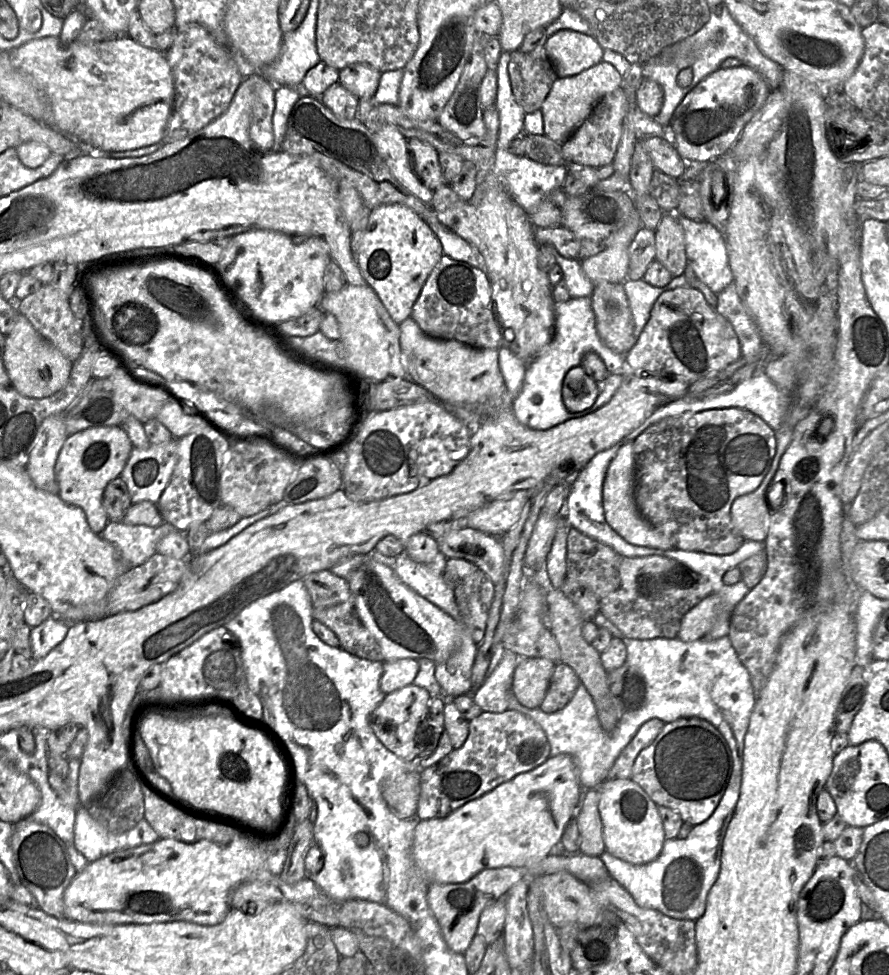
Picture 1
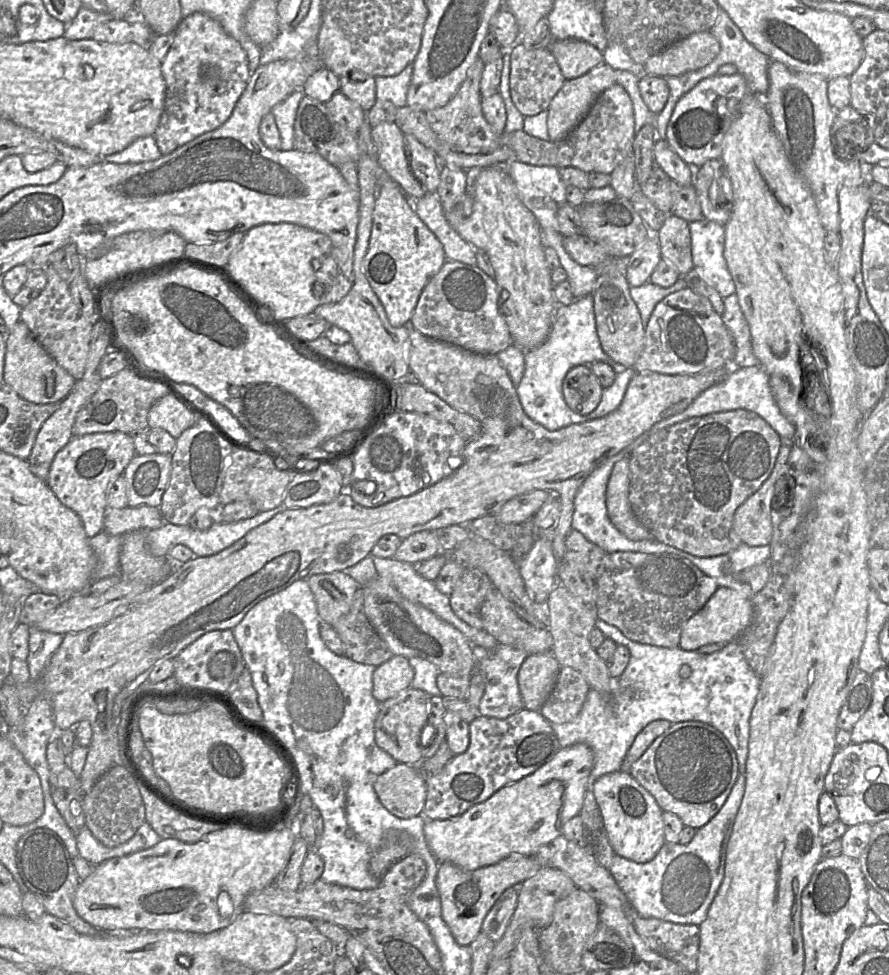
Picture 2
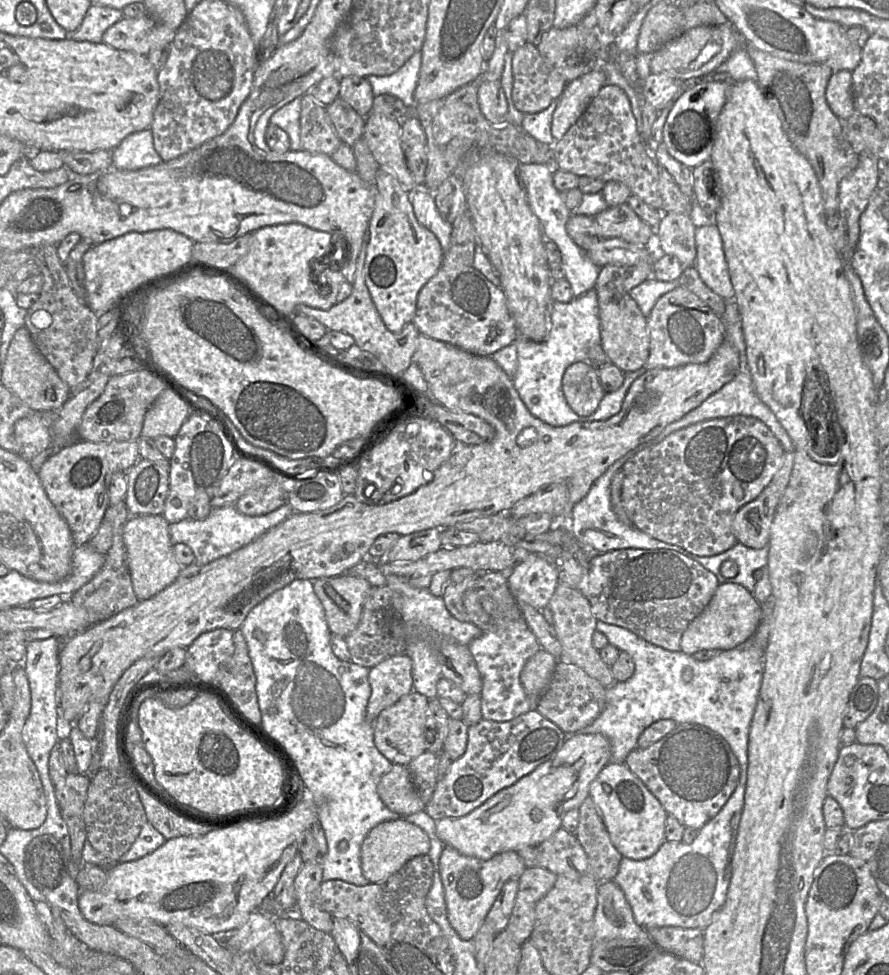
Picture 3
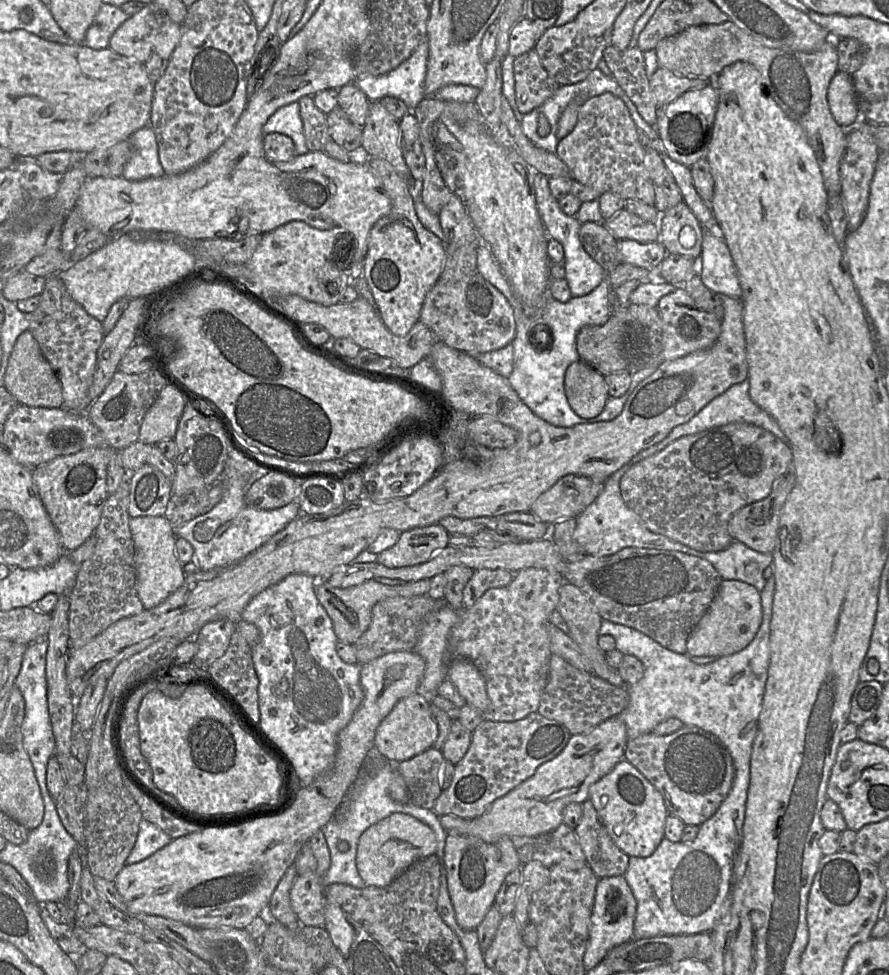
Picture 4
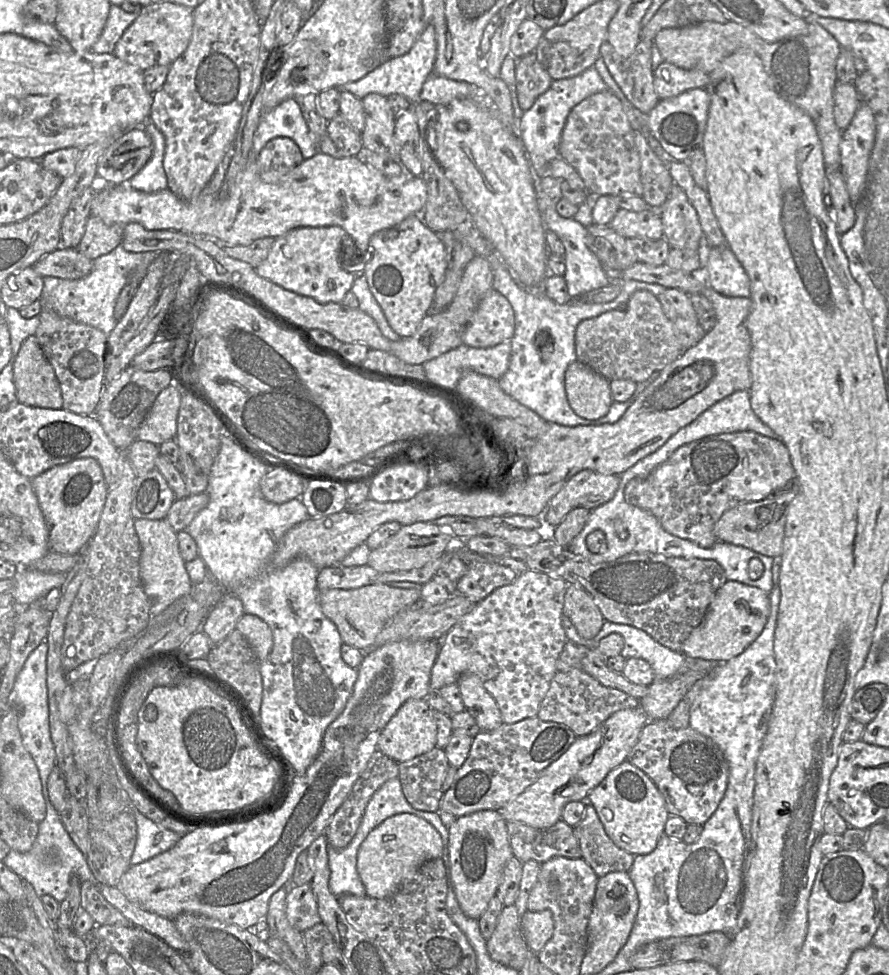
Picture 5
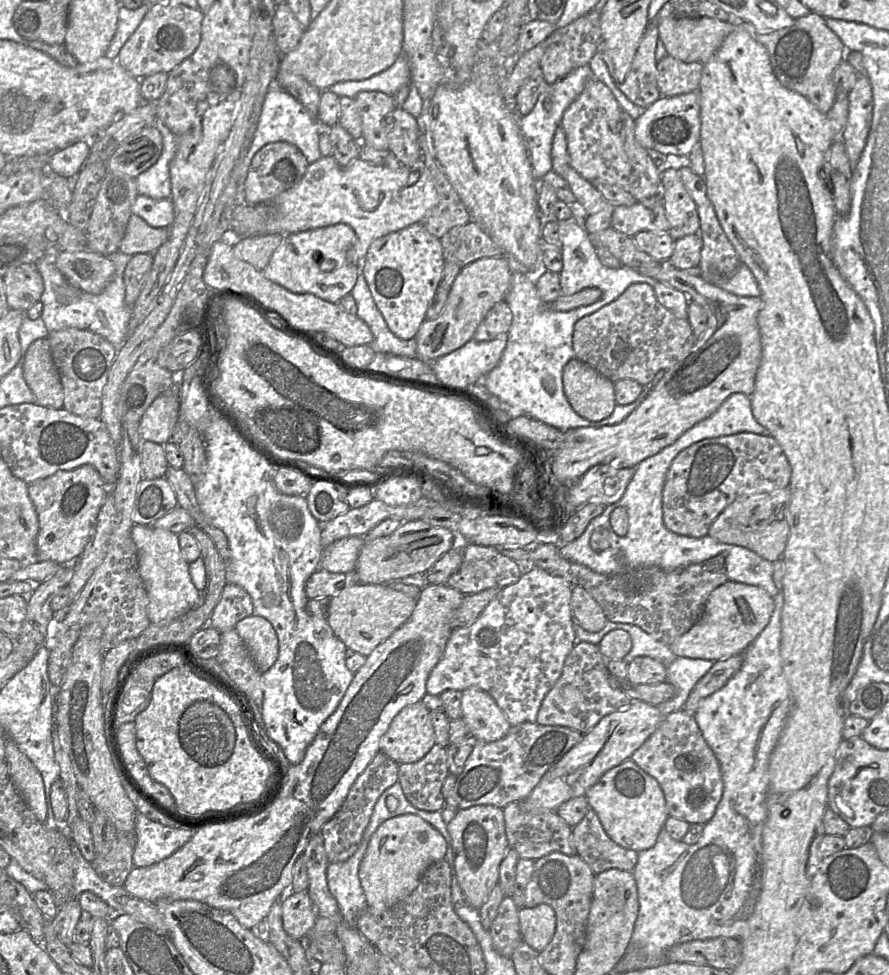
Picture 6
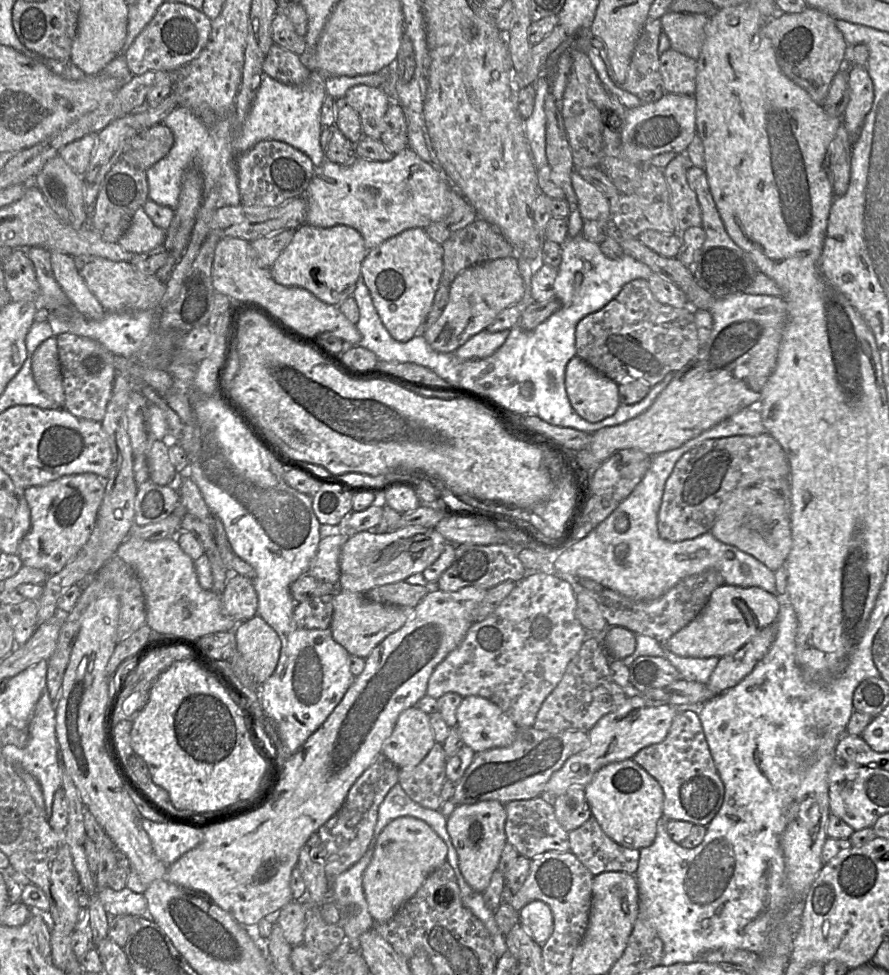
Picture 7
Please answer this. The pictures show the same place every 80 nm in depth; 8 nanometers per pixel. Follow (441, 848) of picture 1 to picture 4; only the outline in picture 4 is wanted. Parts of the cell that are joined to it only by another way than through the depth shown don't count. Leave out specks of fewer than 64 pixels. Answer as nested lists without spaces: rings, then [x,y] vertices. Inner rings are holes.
[[[618,716],[611,717],[586,733],[572,735],[558,756],[540,765],[530,778],[496,799],[481,816],[442,815],[440,824],[447,835],[472,836],[487,843],[495,843],[506,836],[532,837],[548,833],[563,823],[563,812],[568,804],[583,804],[589,798],[590,786],[624,759],[628,741],[624,722]]]

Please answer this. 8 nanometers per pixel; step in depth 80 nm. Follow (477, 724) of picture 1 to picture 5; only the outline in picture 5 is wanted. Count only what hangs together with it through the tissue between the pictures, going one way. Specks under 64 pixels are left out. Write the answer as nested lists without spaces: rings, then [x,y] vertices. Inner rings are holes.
[[[537,716],[514,724],[503,723],[493,731],[480,730],[473,738],[467,759],[457,769],[451,787],[443,793],[438,811],[449,812],[457,818],[481,810],[499,810],[533,784],[540,773],[565,753],[576,739],[576,734],[568,726],[544,722]]]

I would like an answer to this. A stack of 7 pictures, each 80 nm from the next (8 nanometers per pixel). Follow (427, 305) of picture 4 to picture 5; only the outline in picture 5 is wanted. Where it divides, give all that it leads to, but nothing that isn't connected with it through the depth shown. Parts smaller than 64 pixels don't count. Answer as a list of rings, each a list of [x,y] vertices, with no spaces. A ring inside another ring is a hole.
[[[492,289],[478,304],[462,337],[463,344],[489,348],[511,341],[515,329],[514,311],[509,301]]]

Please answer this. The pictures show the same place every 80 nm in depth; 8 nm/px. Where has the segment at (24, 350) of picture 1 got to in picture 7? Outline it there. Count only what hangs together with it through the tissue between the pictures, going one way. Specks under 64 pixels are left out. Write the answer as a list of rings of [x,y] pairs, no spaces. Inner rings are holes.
[[[55,336],[44,340],[34,351],[31,369],[39,390],[63,408],[65,394]]]

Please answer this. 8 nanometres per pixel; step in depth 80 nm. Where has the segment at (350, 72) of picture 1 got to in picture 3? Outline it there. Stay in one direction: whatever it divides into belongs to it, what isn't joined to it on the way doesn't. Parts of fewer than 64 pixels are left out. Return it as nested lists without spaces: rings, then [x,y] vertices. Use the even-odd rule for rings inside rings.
[[[339,77],[339,97],[347,102],[360,116],[367,117],[373,109],[374,95],[366,77]]]

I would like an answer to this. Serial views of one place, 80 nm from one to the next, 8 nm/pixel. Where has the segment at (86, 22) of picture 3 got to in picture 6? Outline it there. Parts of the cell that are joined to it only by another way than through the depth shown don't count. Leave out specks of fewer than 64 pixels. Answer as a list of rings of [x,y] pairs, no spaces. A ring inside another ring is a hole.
[[[147,2],[134,10],[120,6],[117,29],[105,54],[107,58],[117,60],[121,48],[139,27],[151,6]]]

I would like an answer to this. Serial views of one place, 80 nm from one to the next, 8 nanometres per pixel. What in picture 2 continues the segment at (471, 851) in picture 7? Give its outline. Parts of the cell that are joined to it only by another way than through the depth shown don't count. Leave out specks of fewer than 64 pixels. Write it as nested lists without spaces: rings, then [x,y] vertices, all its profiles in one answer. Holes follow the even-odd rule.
[[[512,855],[496,864],[476,870],[463,870],[449,862],[440,862],[436,886],[441,900],[442,918],[456,943],[469,946],[481,932],[483,920],[501,894],[534,876],[543,866],[533,856]]]

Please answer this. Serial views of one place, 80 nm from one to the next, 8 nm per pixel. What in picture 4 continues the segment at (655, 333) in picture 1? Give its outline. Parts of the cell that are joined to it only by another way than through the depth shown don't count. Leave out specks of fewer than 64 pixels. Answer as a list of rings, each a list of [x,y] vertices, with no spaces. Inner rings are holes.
[[[682,286],[661,297],[656,307],[662,320],[664,362],[709,349],[719,338],[721,320],[700,309]]]

